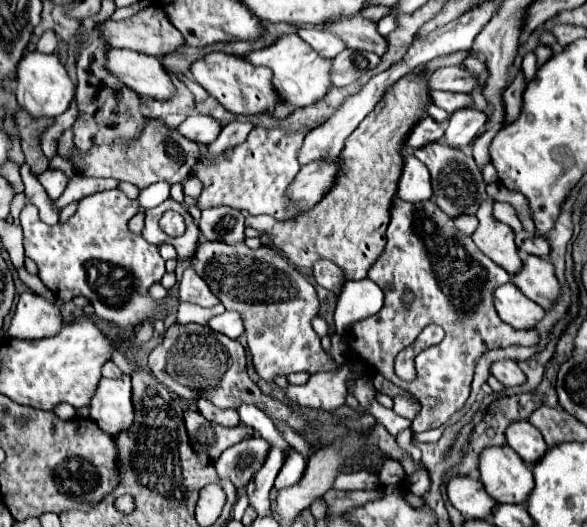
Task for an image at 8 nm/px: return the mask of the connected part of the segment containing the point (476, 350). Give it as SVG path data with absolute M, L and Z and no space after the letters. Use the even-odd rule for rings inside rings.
M393 199L387 245L369 269L369 279L383 289L385 305L379 313L353 325L349 345L371 369L419 397L421 419L411 423L413 433L443 425L465 405L475 361L485 351L509 345L535 345L539 341L537 331L517 331L499 319L493 307L493 289L507 283L511 275L483 255L469 235L455 229L453 219L435 201L407 203ZM405 291L413 293L413 303L409 305L403 303ZM429 323L439 323L445 329L445 339L417 355L417 377L413 381L401 381L393 371L395 355L411 345Z

